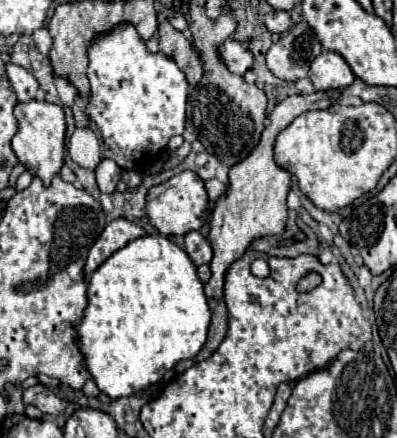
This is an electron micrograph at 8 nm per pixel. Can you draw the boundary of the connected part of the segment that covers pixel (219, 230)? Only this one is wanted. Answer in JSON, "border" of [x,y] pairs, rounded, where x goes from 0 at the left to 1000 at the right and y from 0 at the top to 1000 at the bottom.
{"border":[[[829,205],[829,210],[788,210],[788,215],[748,215],[748,219],[728,219],[713,233],[703,233],[693,242],[693,251],[683,256],[683,279],[678,288],[662,297],[657,306],[657,324],[652,333],[632,347],[627,361],[617,361],[612,370],[592,374],[577,388],[577,429],[572,443],[562,452],[552,452],[531,479],[531,530],[526,530],[526,557],[537,566],[537,589],[526,598],[531,607],[531,635],[516,648],[516,676],[526,689],[526,703],[537,712],[531,726],[531,744],[526,744],[526,763],[521,763],[521,781],[506,795],[506,808],[496,808],[491,817],[471,822],[471,826],[451,826],[441,836],[446,854],[461,854],[476,836],[526,817],[552,785],[567,772],[572,758],[572,703],[567,703],[567,685],[562,685],[562,644],[567,644],[567,621],[572,612],[617,580],[622,562],[632,557],[637,543],[647,539],[693,539],[708,534],[718,525],[718,511],[725,500],[725,477],[718,470],[718,452],[728,438],[728,420],[733,420],[733,402],[723,388],[703,384],[693,370],[693,352],[688,352],[688,333],[693,333],[693,315],[698,306],[723,292],[753,260],[778,256],[778,251],[804,251],[804,247],[829,247],[849,224],[859,219],[859,210],[849,205]]]}

